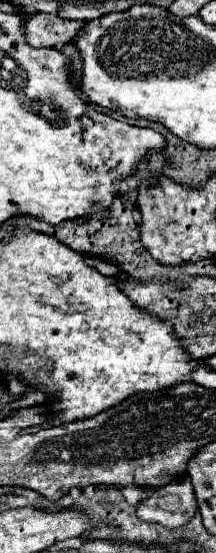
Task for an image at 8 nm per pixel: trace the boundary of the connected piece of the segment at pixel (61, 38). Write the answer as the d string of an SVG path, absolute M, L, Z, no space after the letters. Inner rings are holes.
M23 17L23 37L33 47L55 47L69 43L83 27L83 21L63 21L61 17Z

